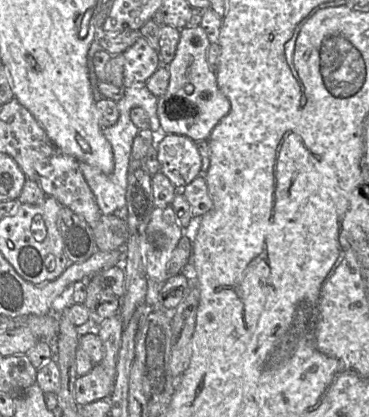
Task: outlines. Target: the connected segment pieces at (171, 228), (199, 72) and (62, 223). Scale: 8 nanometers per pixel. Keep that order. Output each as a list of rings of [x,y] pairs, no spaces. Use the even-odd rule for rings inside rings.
[[[171,205],[156,207],[141,239],[141,255],[150,282],[164,283],[167,265],[184,231]]]
[[[186,26],[180,29],[180,39],[177,44],[176,53],[167,66],[169,71],[169,85],[166,92],[158,98],[157,114],[162,134],[179,134],[196,141],[207,141],[213,128],[228,114],[230,102],[224,96],[217,85],[216,73],[207,62],[207,52],[212,37],[201,27]]]
[[[62,206],[57,227],[63,240],[64,253],[70,263],[82,263],[98,252],[91,227],[81,216]]]

